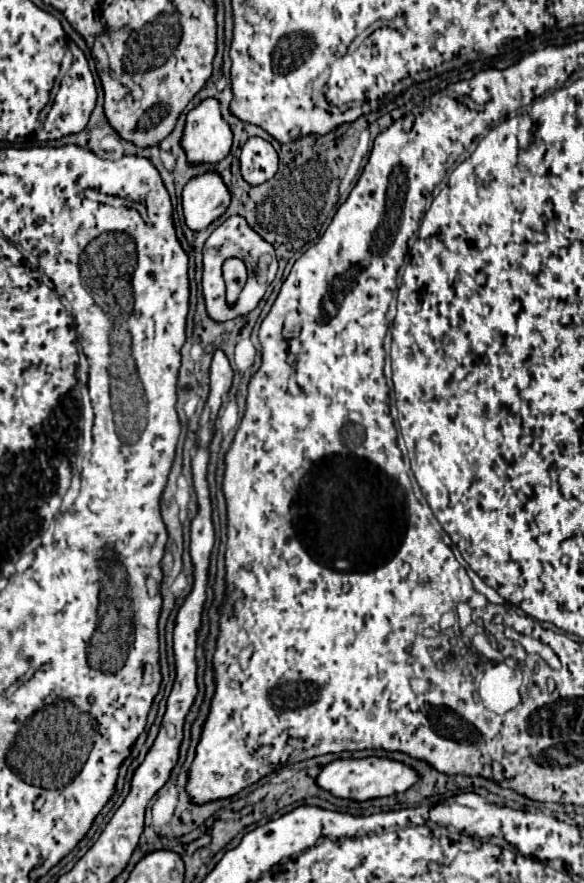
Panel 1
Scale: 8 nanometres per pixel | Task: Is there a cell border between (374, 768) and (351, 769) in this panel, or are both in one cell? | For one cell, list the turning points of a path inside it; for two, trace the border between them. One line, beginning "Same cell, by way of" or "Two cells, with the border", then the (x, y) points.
Same cell, by way of (363, 768)

